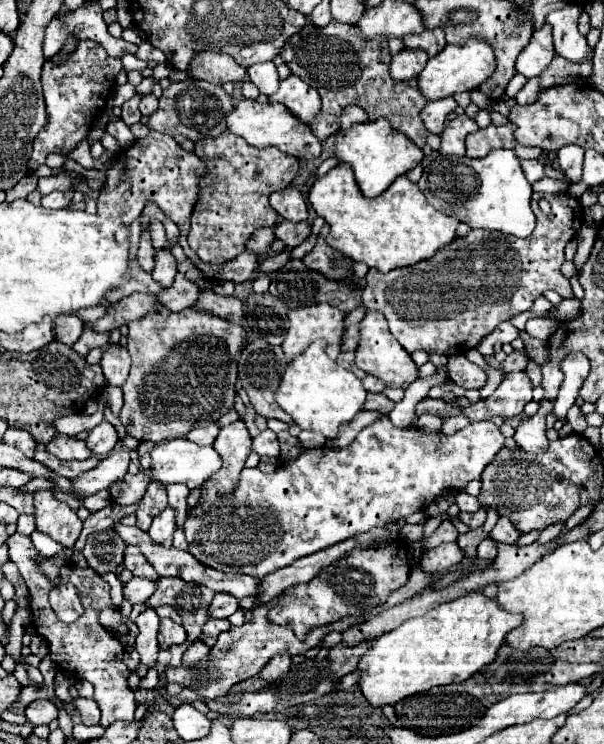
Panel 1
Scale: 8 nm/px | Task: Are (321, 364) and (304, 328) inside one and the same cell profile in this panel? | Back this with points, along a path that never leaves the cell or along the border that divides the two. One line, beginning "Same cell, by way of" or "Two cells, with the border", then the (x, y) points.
Two cells, with the border (289, 361), (295, 360), (317, 339), (326, 340), (328, 356), (336, 361)

